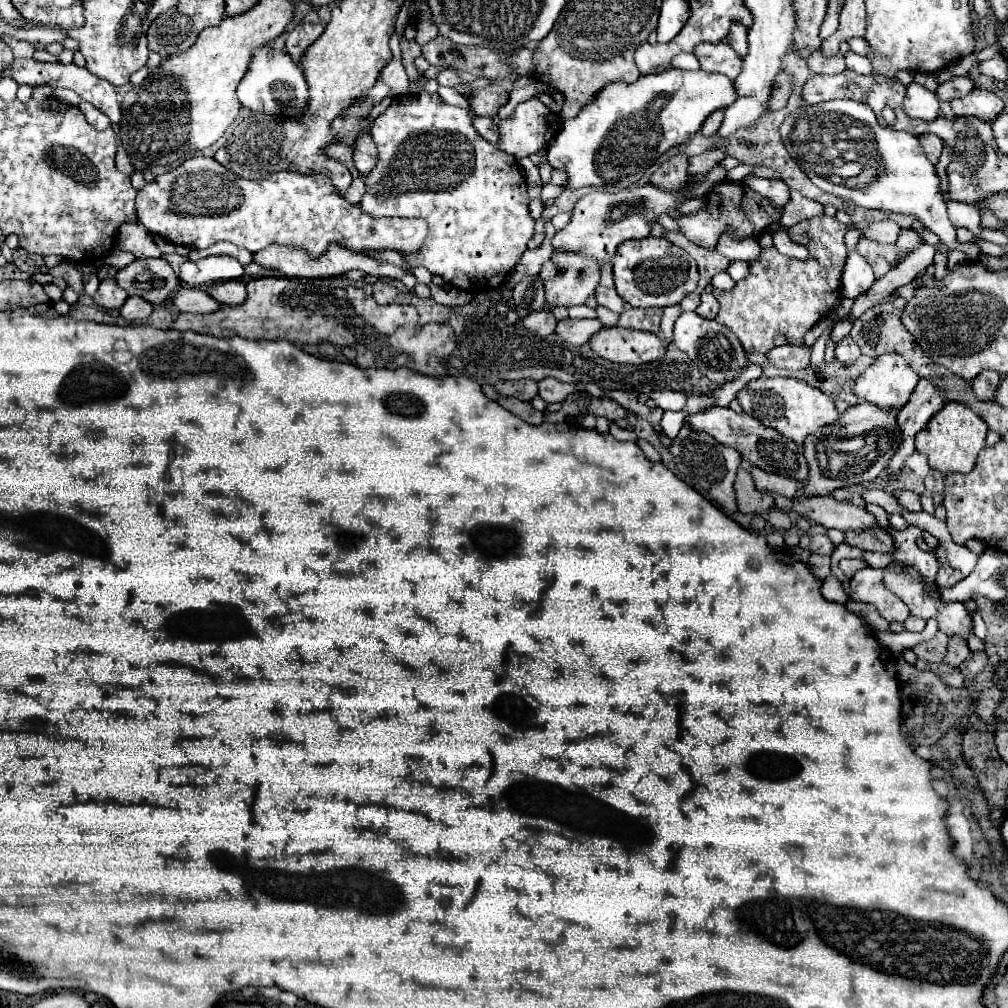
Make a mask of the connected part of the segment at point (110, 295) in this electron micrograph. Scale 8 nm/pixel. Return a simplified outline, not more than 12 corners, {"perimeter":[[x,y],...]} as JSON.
{"perimeter":[[114,278],[100,282],[94,302],[102,308],[120,308],[128,298]]}

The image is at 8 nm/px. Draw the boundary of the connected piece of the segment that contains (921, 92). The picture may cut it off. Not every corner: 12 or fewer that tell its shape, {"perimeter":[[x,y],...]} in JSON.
{"perimeter":[[916,82],[906,86],[904,112],[936,120],[940,102]]}

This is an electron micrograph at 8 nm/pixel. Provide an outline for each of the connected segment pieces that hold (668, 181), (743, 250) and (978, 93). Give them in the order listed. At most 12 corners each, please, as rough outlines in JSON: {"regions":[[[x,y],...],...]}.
{"regions":[[[684,154],[666,160],[650,178],[666,190],[682,188],[688,180]],[[726,228],[716,250],[728,260],[756,260],[754,236],[734,238]],[[974,88],[952,100],[956,116],[992,122],[1004,102],[994,92]]]}

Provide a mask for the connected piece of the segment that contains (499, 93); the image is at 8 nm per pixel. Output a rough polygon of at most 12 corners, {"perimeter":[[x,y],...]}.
{"perimeter":[[495,80],[466,96],[474,116],[494,118],[511,86]]}

